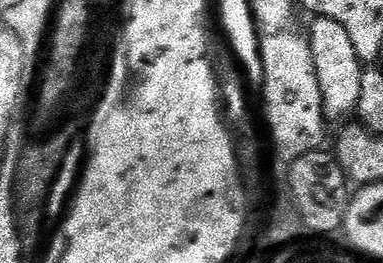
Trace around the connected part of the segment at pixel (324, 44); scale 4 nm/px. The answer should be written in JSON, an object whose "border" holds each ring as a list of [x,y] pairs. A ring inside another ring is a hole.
{"border":[[[314,16],[313,26],[307,30],[311,56],[314,59],[315,75],[319,79],[319,91],[323,99],[325,116],[330,122],[352,118],[357,111],[359,103],[359,90],[363,84],[365,69],[359,55],[355,55],[355,46],[351,44],[351,35],[347,30],[335,23],[335,19]],[[344,117],[349,117],[345,118]]]}

